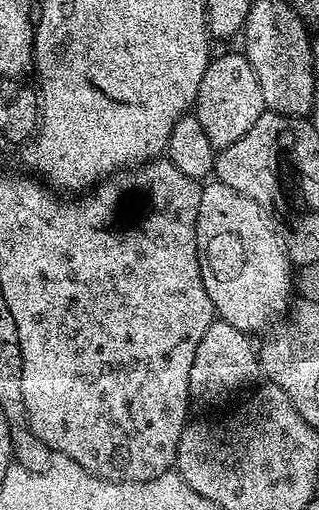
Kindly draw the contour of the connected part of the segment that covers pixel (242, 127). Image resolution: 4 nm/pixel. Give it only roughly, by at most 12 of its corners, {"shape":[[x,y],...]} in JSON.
{"shape":[[242,51],[209,61],[193,114],[216,150],[267,103]]}

